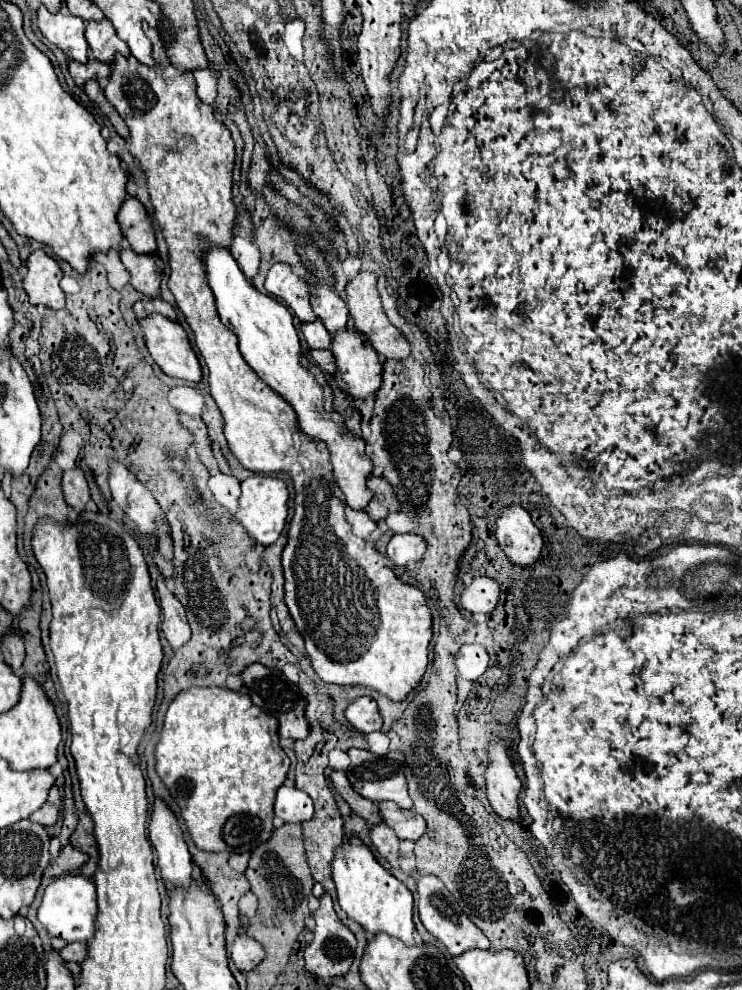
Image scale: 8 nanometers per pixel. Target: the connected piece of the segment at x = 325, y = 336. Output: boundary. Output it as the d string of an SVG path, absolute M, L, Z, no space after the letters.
M318 319L310 321L310 323L304 323L302 325L302 333L304 333L310 349L326 349L332 343L330 333L326 333L326 327Z

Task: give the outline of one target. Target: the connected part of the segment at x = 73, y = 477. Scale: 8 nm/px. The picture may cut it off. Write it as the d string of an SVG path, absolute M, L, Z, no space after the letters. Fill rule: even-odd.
M80 469L66 471L62 477L62 489L64 489L64 499L66 503L76 511L84 513L86 505L90 501L90 489L86 483L86 477Z

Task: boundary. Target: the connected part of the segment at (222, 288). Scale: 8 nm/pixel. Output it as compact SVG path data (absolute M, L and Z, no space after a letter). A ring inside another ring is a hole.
M212 247L204 255L208 283L216 295L216 307L222 323L238 337L240 353L254 373L278 395L282 395L296 411L298 427L314 441L324 441L330 449L330 461L334 465L334 479L346 495L346 505L356 511L364 511L372 499L366 487L372 475L372 461L366 455L364 439L350 433L344 417L334 409L334 395L322 371L308 371L302 365L300 337L292 321L292 313L276 299L262 295L242 275L238 263L228 249Z

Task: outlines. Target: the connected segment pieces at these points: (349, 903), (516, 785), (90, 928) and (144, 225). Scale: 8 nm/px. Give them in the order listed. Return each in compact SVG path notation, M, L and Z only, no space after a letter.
M348 837L346 843L334 851L332 881L342 909L350 919L358 921L368 937L376 933L388 933L406 945L414 945L414 923L412 923L412 893L408 887L388 873L372 855L372 851L358 839Z
M492 739L488 747L488 757L490 757L490 765L486 769L486 791L488 791L490 805L498 817L520 823L522 815L520 815L518 795L522 783L500 739Z
M66 873L56 877L44 891L44 899L38 909L40 923L48 929L52 937L60 937L64 941L88 941L94 937L94 919L96 919L96 889L92 877L82 873Z
M128 197L118 213L118 221L124 237L136 253L154 253L156 251L156 235L152 221L138 199Z

